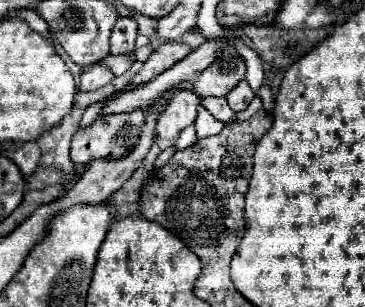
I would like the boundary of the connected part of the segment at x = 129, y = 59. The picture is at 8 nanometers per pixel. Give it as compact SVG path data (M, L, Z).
M135 53L133 55L121 55L121 57L115 57L115 55L109 55L101 61L101 65L109 65L109 69L113 69L113 73L119 77L123 75L127 69L131 69L131 65L135 63Z

